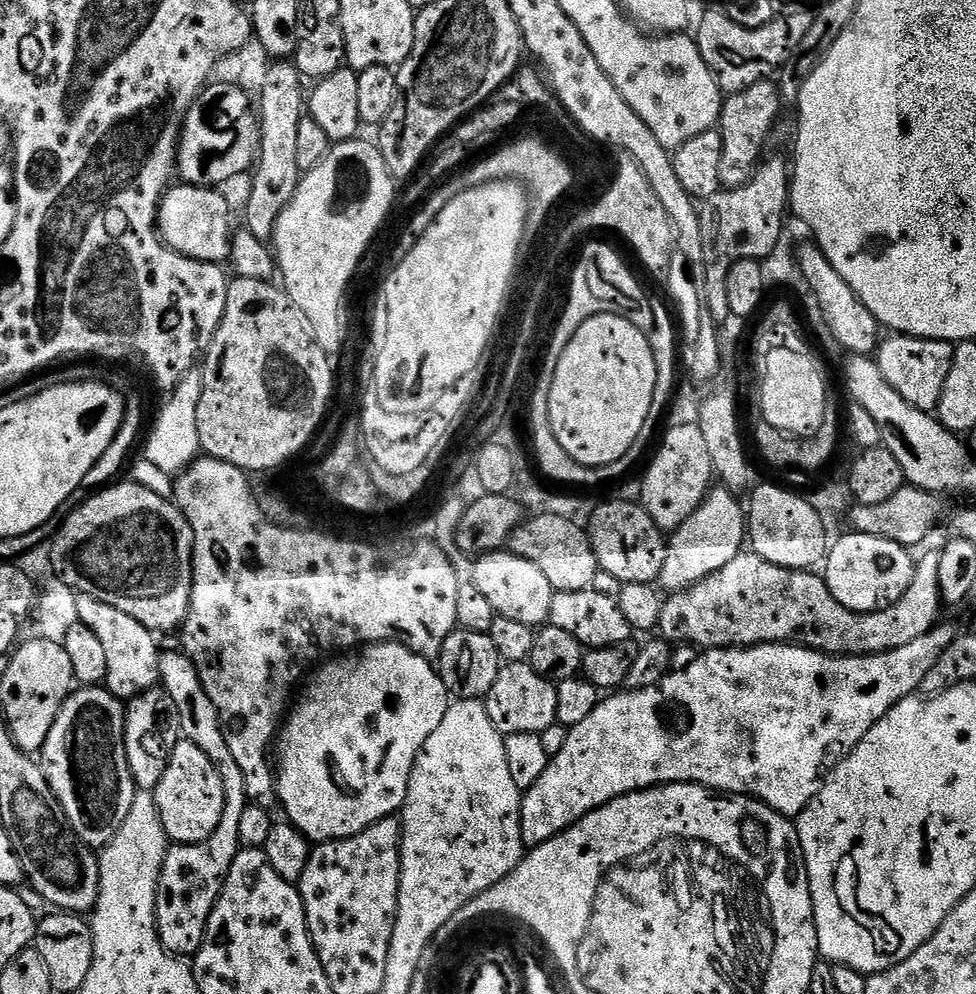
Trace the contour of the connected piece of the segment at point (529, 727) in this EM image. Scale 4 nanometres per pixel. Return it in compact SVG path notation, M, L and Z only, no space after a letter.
M527 662L505 663L500 669L494 686L490 686L483 701L484 708L490 714L490 722L494 722L494 726L505 736L541 733L546 731L551 724L556 723L558 714L556 684L539 676Z

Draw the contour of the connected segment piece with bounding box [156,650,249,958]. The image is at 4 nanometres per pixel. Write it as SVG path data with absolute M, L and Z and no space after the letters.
M176 650L176 652L161 651L159 658L159 683L164 691L170 694L170 698L174 702L174 710L178 710L178 726L181 737L194 742L194 746L198 746L198 750L202 750L202 754L206 754L206 758L210 758L210 762L214 762L214 766L224 783L224 809L214 834L210 834L210 838L206 838L201 844L169 847L168 853L164 855L164 865L160 871L158 886L156 887L156 932L160 936L162 946L177 958L192 958L204 945L208 919L214 910L220 891L224 888L224 880L228 877L230 866L236 855L240 853L242 845L238 834L238 822L242 818L245 808L249 807L249 803L246 798L246 786L242 782L242 769L239 768L238 762L234 762L234 754L230 754L230 746L226 746L226 734L220 725L220 715L214 702L210 702L210 694L206 694L206 690L202 686L194 662L180 650Z

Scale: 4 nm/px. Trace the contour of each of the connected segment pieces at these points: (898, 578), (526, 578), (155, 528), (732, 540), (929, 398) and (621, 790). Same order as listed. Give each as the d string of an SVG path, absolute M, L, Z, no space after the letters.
M851 530L845 532L845 536L840 536L837 540L835 537L831 541L827 557L822 564L824 584L830 590L830 594L834 594L834 598L838 598L838 602L842 602L846 610L855 612L877 612L892 604L897 604L906 594L906 590L910 590L916 573L917 561L914 556L912 560L913 553L898 542L890 542L886 538L874 538L870 534Z
M510 550L492 552L489 556L479 557L473 563L470 580L478 590L482 590L482 594L486 594L497 616L533 626L549 623L553 591L550 582L546 582L546 574L542 574L542 570L534 566L534 562L526 562L526 558L515 556Z
M127 482L128 484L113 483L111 486L105 487L103 490L97 491L95 494L89 495L84 505L78 507L61 526L60 532L53 535L50 545L50 564L52 566L51 573L57 577L66 586L72 588L73 592L81 596L92 596L96 600L100 600L106 605L130 615L131 618L137 619L151 631L153 634L160 632L172 632L183 629L184 620L188 616L190 610L190 598L192 597L192 531L186 522L186 518L180 513L179 508L171 499L154 494L154 490L146 490L146 486L135 482Z
M723 486L709 491L707 498L682 522L682 526L671 533L667 541L666 562L658 581L665 593L681 592L705 580L710 574L722 570L730 558L734 558L746 544L746 512L737 497Z
M892 334L881 339L874 359L880 368L884 381L898 390L912 408L929 414L935 413L940 406L942 390L952 365L953 345L947 340L923 340L920 336Z
M937 623L922 638L914 638L914 642L906 642L898 650L883 652L877 656L827 656L825 652L816 652L812 648L805 648L798 644L756 644L752 648L711 648L699 653L697 660L692 660L685 666L684 672L673 670L658 686L650 686L646 690L617 691L608 694L600 701L600 705L593 710L578 726L568 729L566 746L558 750L558 754L551 757L538 782L530 786L523 793L520 801L520 825L522 838L529 849L545 844L559 832L565 832L573 824L577 824L586 814L595 808L609 804L614 798L625 796L631 792L642 792L645 788L654 788L661 784L700 784L703 788L715 790L720 794L735 794L737 796L751 796L754 800L761 800L768 808L778 814L795 818L800 811L820 792L820 785L828 773L853 752L877 722L883 718L900 700L913 695L919 689L922 678L930 674L930 666L946 654L946 648L955 642L958 629L952 624Z

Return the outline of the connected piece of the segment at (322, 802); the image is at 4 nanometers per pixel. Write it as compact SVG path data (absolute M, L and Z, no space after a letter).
M391 642L369 644L360 654L357 660L321 663L300 701L299 696L295 701L296 709L287 713L278 736L278 804L288 815L287 823L312 842L357 836L403 809L416 759L422 746L426 746L426 738L438 730L438 722L442 722L450 703L433 661Z

